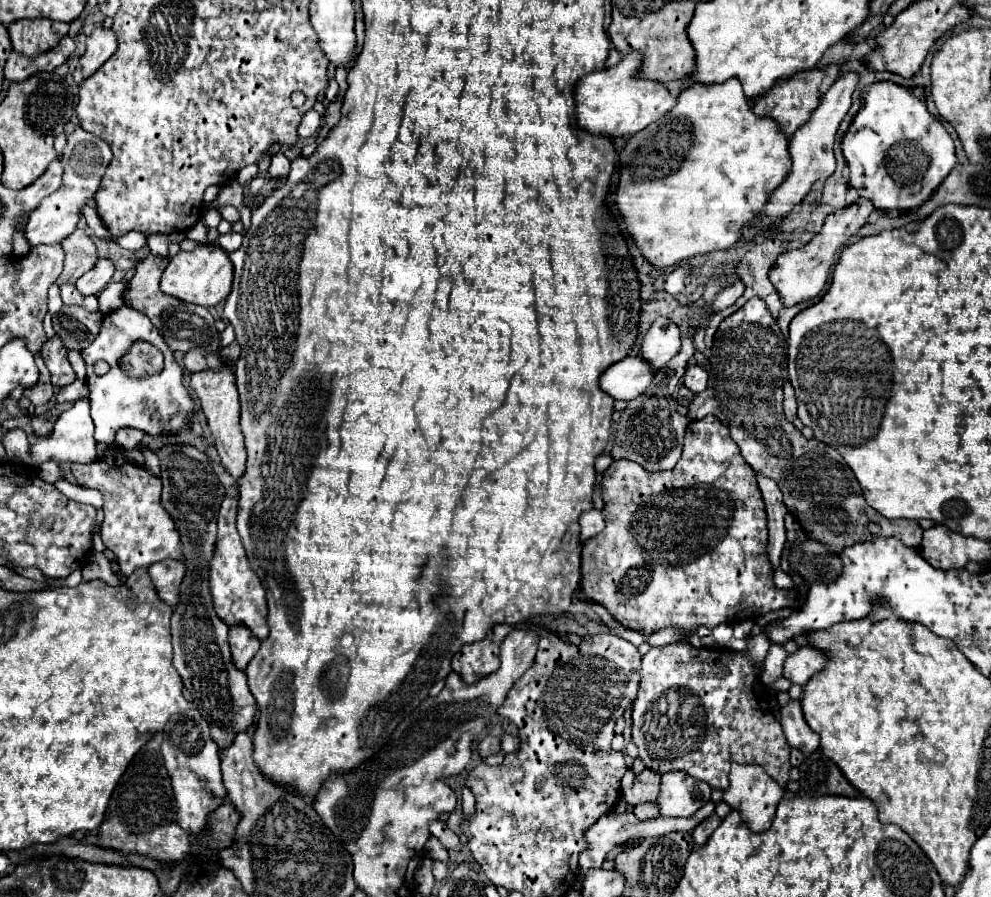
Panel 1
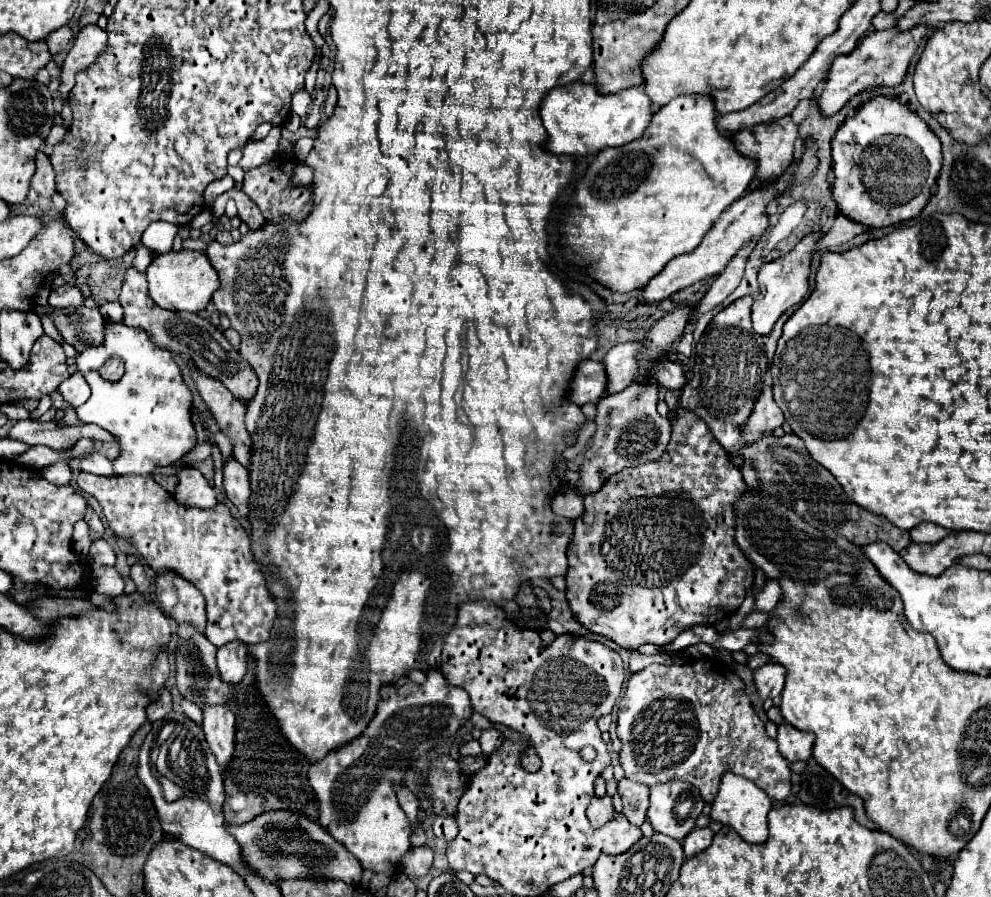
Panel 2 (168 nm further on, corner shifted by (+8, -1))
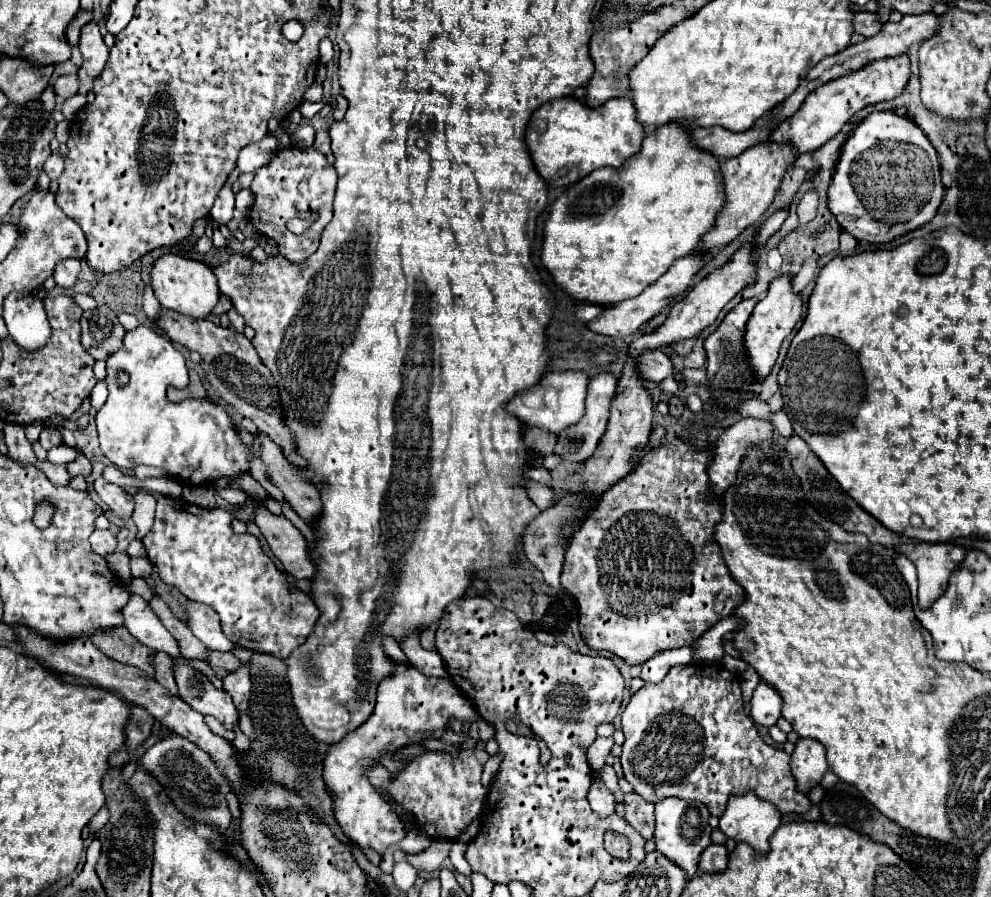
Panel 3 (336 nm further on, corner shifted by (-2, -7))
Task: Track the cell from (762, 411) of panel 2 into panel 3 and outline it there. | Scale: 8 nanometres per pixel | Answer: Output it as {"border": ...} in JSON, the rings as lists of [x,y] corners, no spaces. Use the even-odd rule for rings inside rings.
{"border":[[[741,418],[737,424],[729,426],[715,442],[715,462],[711,464],[709,478],[715,494],[723,494],[735,480],[747,452],[771,440],[775,434],[771,420],[761,418]]]}

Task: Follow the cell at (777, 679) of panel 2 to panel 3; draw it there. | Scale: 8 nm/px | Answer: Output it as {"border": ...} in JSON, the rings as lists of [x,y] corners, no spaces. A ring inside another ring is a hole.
{"border":[[[761,682],[755,688],[753,698],[751,698],[751,718],[757,724],[773,726],[777,722],[777,718],[781,716],[781,708],[783,708],[781,694],[767,682]]]}

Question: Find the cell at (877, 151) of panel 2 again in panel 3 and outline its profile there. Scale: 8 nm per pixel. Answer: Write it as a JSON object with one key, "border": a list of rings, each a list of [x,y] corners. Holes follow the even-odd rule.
{"border":[[[891,110],[871,112],[845,140],[829,186],[829,210],[835,214],[843,230],[849,216],[849,208],[845,208],[843,200],[849,198],[849,194],[861,198],[873,220],[889,226],[889,234],[883,234],[885,240],[907,234],[909,230],[931,222],[943,200],[945,186],[941,184],[939,154],[925,132],[907,116],[899,116]]]}

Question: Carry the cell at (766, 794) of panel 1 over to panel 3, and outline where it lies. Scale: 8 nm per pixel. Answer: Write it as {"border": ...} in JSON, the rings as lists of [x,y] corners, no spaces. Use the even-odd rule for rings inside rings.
{"border":[[[755,792],[731,796],[725,814],[719,818],[719,830],[737,842],[747,842],[757,852],[769,850],[769,840],[781,824],[781,812]]]}

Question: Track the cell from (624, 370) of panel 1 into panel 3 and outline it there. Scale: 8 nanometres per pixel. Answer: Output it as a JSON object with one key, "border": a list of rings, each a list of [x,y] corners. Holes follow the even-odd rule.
{"border":[[[551,370],[547,372],[547,378],[543,378],[543,382],[535,386],[535,390],[525,390],[525,394],[517,394],[507,408],[525,424],[559,434],[583,418],[587,386],[589,386],[589,376],[585,372]]]}

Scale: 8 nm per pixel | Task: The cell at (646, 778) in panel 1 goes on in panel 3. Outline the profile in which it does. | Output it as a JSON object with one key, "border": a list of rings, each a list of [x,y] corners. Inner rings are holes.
{"border":[[[631,792],[625,794],[623,798],[625,804],[625,820],[645,838],[651,840],[653,838],[653,830],[655,830],[655,812],[653,812],[653,804],[645,802],[639,794]]]}

